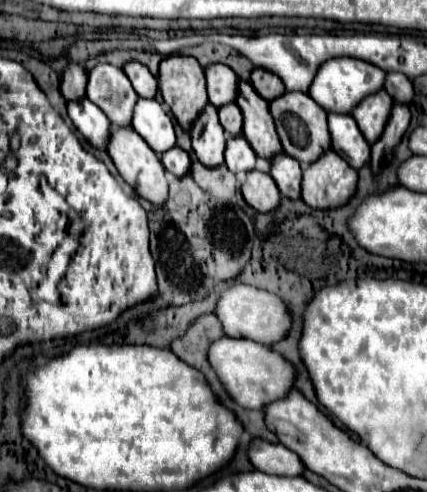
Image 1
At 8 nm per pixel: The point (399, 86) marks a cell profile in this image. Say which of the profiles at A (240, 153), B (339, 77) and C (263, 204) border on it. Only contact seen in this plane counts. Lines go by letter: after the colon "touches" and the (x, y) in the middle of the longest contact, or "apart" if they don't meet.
A: apart
B: touches (383, 79)
C: apart

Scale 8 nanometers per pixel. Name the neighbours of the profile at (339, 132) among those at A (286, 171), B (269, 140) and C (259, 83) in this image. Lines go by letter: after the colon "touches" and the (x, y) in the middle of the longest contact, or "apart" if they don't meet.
A: apart
B: apart
C: apart

